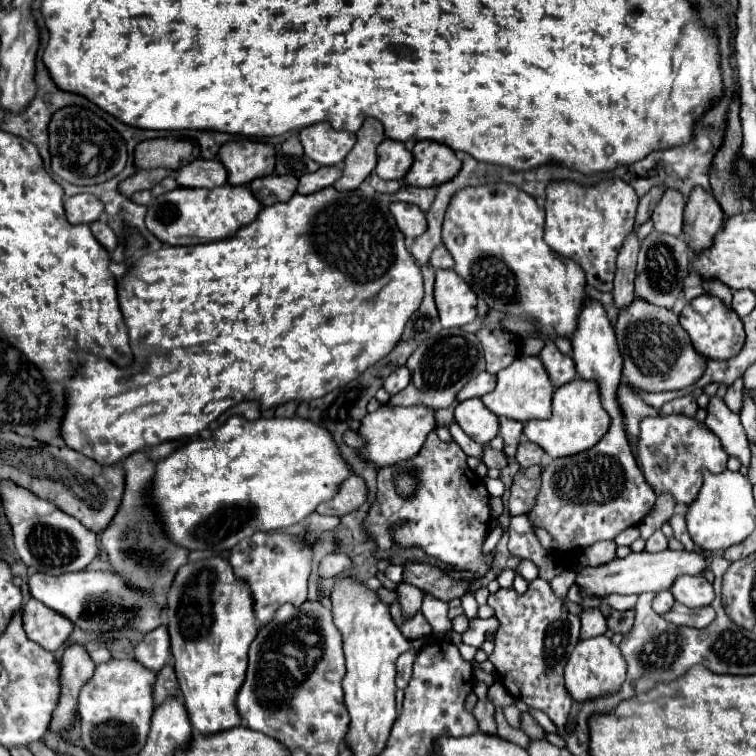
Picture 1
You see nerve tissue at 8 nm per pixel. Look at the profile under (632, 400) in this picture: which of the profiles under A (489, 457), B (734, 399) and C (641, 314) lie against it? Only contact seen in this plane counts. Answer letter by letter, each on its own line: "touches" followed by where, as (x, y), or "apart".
A: apart
B: apart
C: touches (629, 385)

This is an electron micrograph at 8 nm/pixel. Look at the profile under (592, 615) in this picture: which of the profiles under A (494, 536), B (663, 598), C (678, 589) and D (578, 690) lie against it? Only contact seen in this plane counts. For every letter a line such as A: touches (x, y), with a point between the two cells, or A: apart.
A: apart
B: apart
C: apart
D: touches (592, 637)

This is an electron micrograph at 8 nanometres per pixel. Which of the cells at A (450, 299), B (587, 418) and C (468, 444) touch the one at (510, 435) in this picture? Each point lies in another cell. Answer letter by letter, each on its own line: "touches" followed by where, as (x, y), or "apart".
A: apart
B: touches (523, 429)
C: apart

